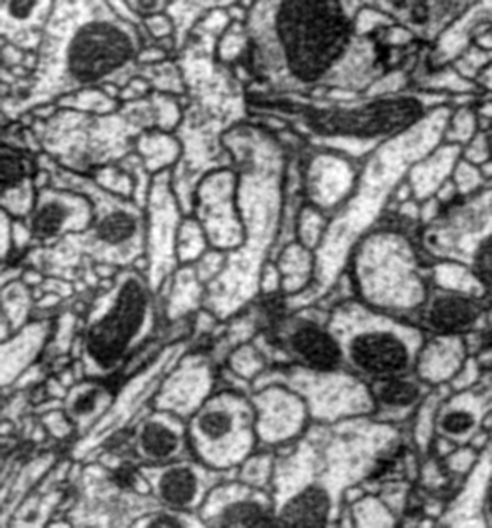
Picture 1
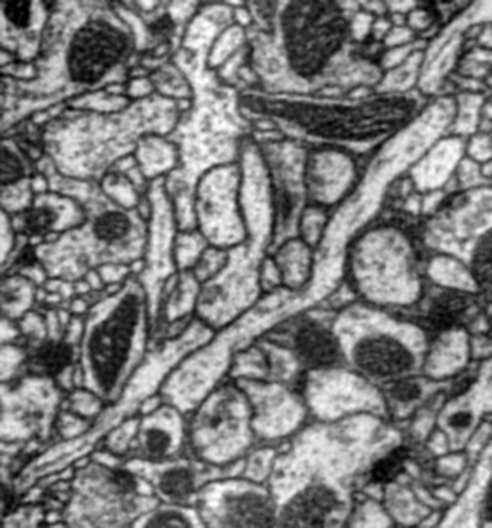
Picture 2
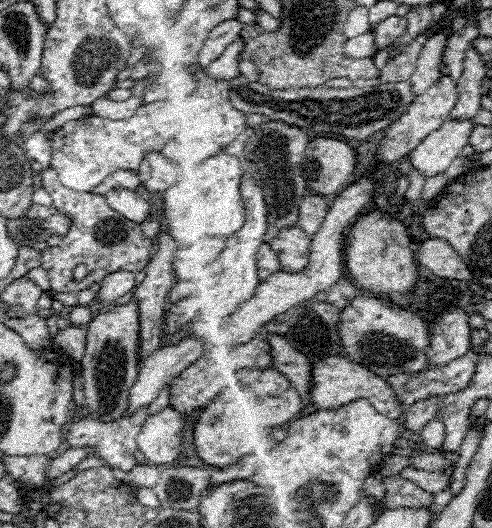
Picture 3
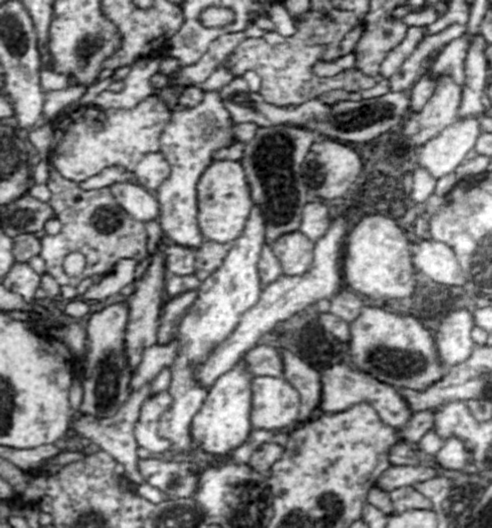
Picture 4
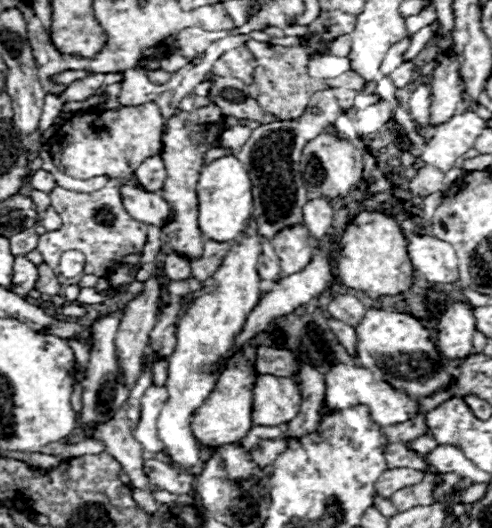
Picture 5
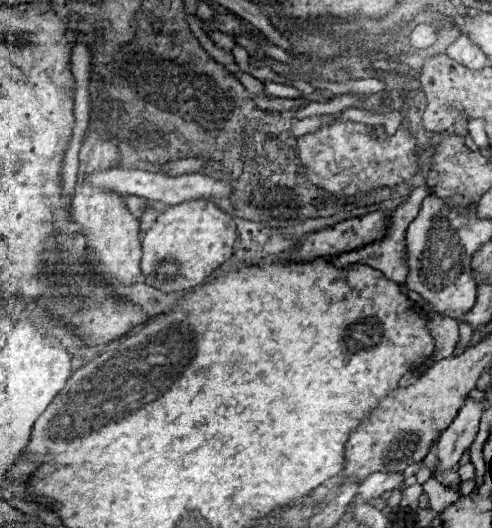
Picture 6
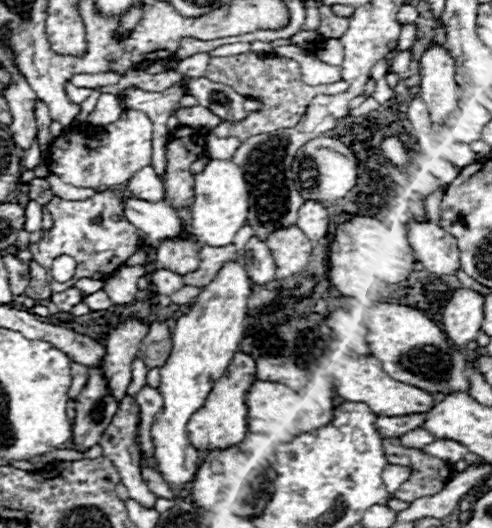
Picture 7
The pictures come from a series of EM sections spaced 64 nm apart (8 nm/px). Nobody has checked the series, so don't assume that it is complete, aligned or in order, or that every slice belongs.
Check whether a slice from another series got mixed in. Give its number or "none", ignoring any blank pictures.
6

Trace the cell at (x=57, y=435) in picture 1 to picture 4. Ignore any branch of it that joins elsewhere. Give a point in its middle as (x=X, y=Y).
(x=116, y=436)

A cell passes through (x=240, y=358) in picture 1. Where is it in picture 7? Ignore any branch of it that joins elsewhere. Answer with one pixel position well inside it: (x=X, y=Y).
(x=269, y=368)

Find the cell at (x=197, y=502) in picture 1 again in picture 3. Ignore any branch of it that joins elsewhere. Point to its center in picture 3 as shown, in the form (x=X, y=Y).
(x=179, y=489)

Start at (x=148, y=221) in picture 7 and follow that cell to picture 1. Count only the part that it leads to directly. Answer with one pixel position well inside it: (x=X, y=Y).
(x=112, y=179)

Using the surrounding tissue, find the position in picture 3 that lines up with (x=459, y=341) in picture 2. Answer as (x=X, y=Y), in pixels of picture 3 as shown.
(x=457, y=332)

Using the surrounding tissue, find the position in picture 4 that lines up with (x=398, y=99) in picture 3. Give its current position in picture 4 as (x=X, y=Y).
(x=400, y=108)

